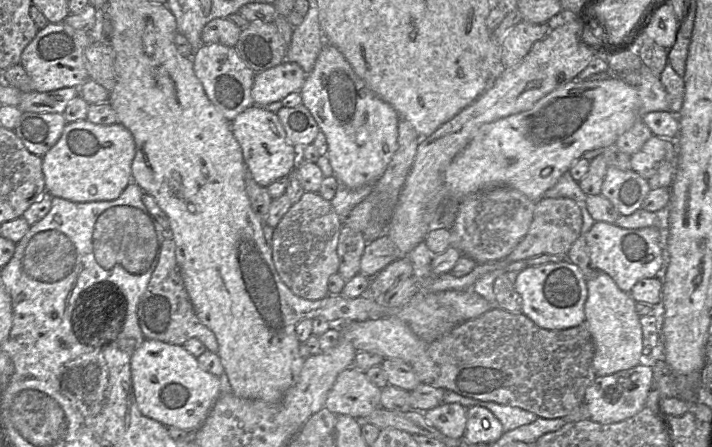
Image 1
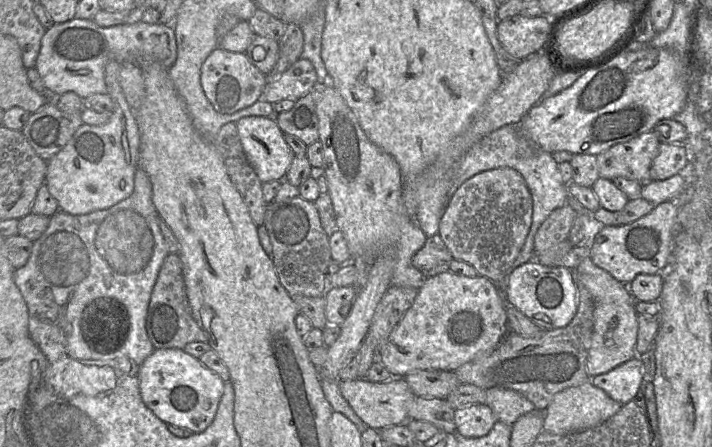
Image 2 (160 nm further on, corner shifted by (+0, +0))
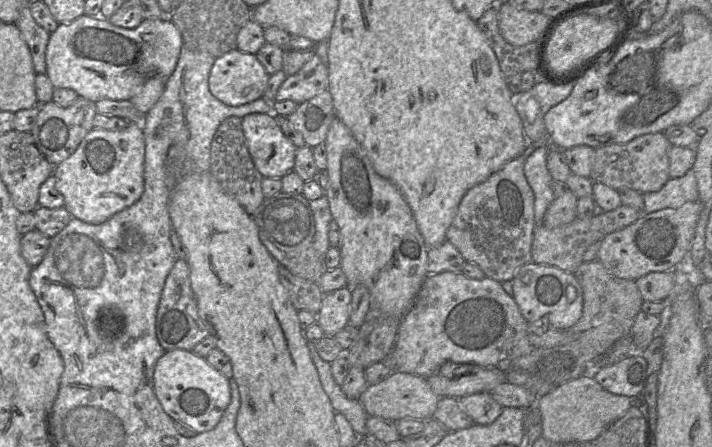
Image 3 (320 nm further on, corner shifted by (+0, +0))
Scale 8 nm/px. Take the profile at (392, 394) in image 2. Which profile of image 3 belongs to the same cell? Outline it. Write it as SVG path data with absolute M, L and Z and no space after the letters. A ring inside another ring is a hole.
M392 371L391 374L377 384L368 384L359 397L368 416L397 421L410 418L427 421L433 418L438 397L429 386L425 377L415 374Z

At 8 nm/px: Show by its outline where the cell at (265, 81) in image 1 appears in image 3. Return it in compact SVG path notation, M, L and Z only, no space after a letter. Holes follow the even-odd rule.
M314 55L296 74L286 77L275 100L292 100L300 104L328 89L328 83L328 66Z

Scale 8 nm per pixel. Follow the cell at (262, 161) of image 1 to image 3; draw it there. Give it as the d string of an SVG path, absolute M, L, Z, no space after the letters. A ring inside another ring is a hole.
M252 113L242 118L249 154L265 178L282 179L292 171L297 147L284 135L274 113Z

